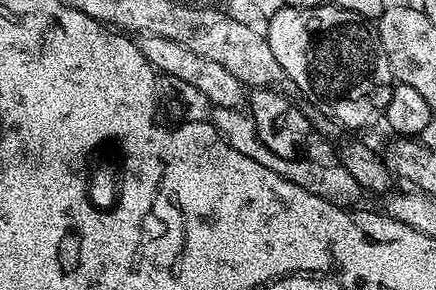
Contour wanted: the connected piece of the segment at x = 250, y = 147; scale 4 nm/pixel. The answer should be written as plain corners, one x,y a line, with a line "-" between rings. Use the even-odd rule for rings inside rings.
217,107
210,111
210,123
216,126
221,132
221,136
225,141
237,150
239,154
244,154
247,158
254,159
261,166
272,170
275,174
279,174
281,178
294,182
297,186
302,186
303,190
307,190
309,194
321,198
325,202
331,202
332,205
342,205
346,207
354,207
354,204
360,196
363,196
363,190
359,187
355,178
351,177
347,169
340,162
323,162
308,156
300,156
295,159
280,158
274,152
268,149
267,144
258,136
255,130
255,124
252,117
248,113
240,109
229,107

